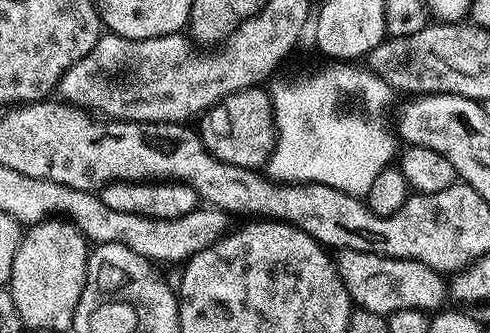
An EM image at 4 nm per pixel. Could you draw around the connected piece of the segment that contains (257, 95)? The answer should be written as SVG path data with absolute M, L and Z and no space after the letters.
M255 87L244 91L236 91L232 95L222 98L201 118L201 121L202 142L205 143L207 151L212 155L216 155L216 159L220 159L224 163L232 163L236 167L256 170L261 170L266 162L270 160L274 150L276 130L274 127L274 103L265 88Z

